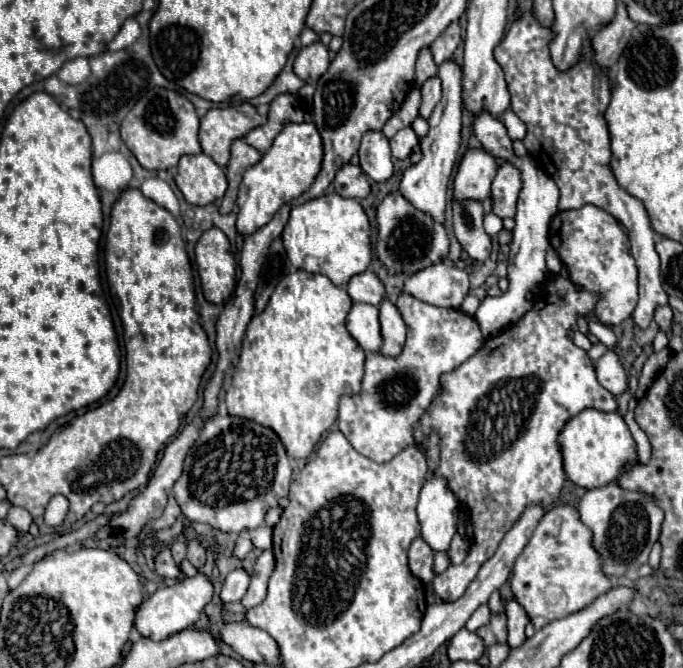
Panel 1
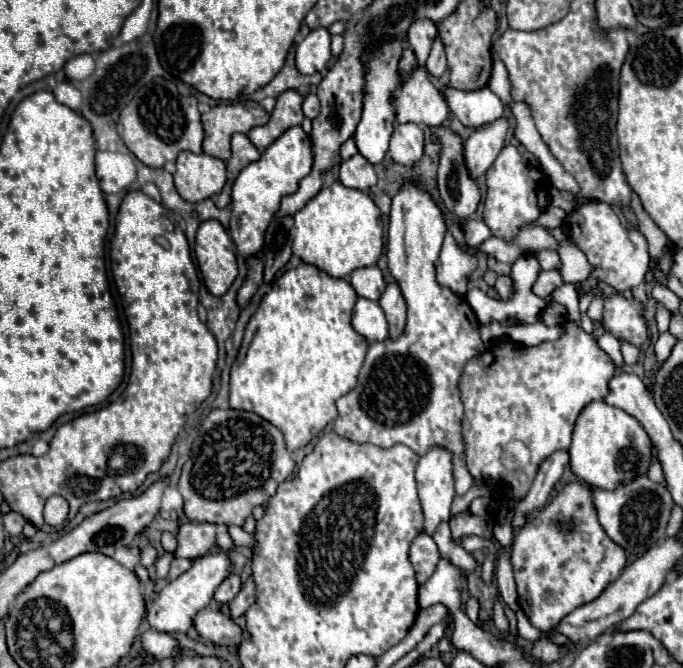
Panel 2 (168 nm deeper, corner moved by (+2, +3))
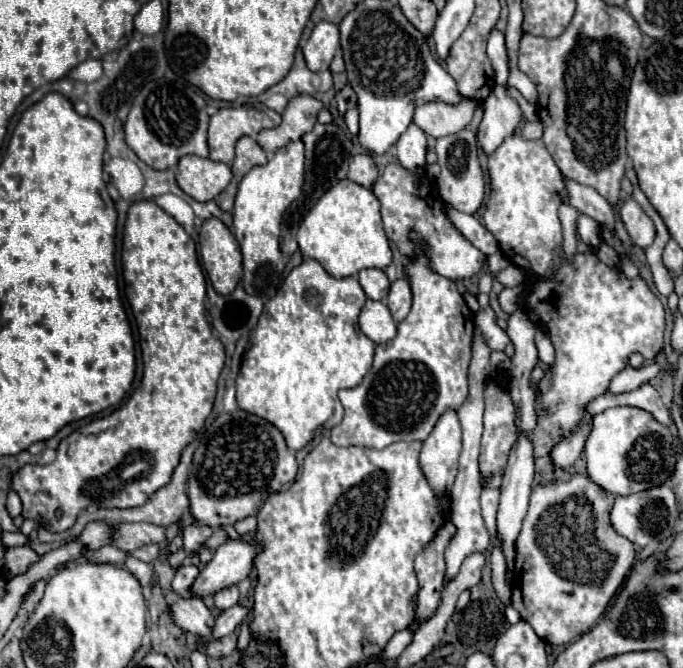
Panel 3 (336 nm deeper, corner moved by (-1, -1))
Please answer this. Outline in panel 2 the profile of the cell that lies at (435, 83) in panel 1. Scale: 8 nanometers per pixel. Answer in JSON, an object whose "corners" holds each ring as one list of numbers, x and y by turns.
{"corners":[[436,38,434,44,432,44,430,56,428,56,428,60,426,60,426,68,428,68,428,72,430,72,432,76,436,76,436,78,442,76,442,72,448,68,448,64,446,64,446,54,444,54,444,44,442,44,440,38]]}

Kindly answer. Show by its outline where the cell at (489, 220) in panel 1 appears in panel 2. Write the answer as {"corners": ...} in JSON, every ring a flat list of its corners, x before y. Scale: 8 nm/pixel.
{"corners":[[478,218,466,220,462,226,462,232,464,232,464,240,468,246,480,246,484,240,488,240,492,236,490,228]]}

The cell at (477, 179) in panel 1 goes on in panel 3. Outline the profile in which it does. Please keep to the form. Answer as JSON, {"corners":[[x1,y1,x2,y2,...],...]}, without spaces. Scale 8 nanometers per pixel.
{"corners":[[497,86,485,98,483,108,485,108,485,114,479,124,477,142,481,150,489,156,503,144,505,138,509,138,515,132,521,120,521,108,511,96,507,96,503,88,497,88]]}

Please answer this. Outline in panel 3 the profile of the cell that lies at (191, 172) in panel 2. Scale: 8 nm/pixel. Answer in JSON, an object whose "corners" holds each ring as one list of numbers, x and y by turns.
{"corners":[[183,156,179,160,177,184,197,202,209,202,221,194,231,180,231,168,211,158]]}

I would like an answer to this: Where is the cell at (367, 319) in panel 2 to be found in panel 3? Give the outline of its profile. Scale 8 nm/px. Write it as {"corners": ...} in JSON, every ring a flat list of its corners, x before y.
{"corners":[[375,300,365,302,359,314,359,328,375,344,385,344,393,340,397,332,397,324,393,322,391,312,385,306,385,302,375,302]]}

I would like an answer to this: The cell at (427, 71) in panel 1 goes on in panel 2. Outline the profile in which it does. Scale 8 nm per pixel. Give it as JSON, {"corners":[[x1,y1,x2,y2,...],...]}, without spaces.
{"corners":[[414,20,414,24,410,24,408,44,412,46,420,66,426,64,426,58,430,54,432,40,436,38,436,34,438,34,438,30,436,30,436,24,432,20]]}

